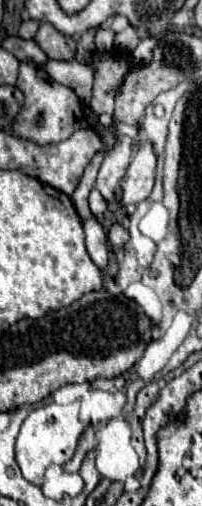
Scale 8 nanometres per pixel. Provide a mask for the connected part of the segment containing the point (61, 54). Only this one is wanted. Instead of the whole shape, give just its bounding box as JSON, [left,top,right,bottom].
[34,24,74,60]

